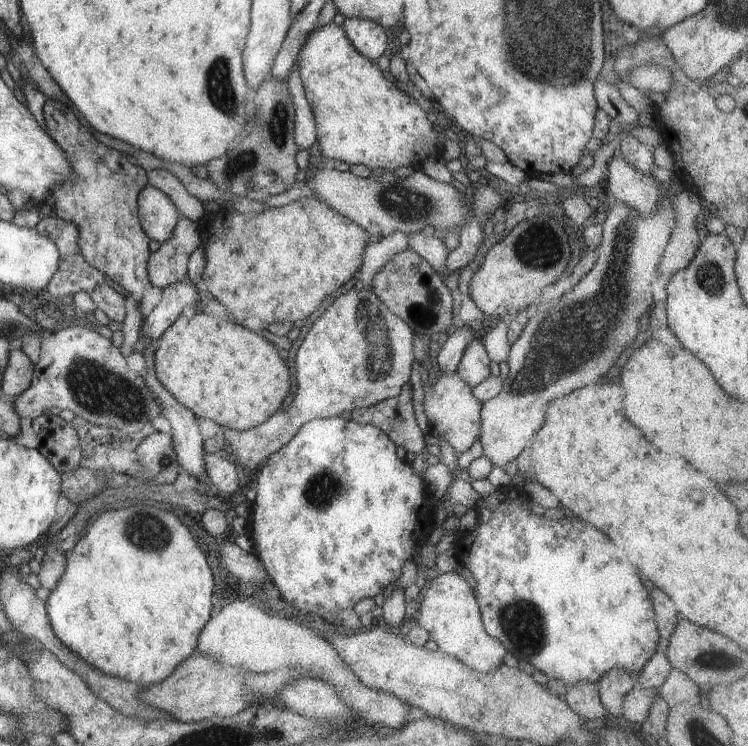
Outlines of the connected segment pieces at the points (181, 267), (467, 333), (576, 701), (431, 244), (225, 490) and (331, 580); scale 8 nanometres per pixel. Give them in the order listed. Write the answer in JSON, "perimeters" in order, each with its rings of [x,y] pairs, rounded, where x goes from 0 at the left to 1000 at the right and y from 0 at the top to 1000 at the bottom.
{"perimeters":[[[[242,290],[223,323],[202,336],[197,363],[202,382],[219,386],[250,371],[254,342],[270,327],[263,298]]],[[[636,438],[606,440],[606,448],[594,458],[583,484],[583,495],[607,503],[615,488],[622,464],[631,456]]],[[[781,913],[758,924],[757,944],[779,964],[797,965],[813,957],[801,934],[801,918]]],[[[564,311],[547,312],[547,332],[574,351],[586,367],[598,362],[598,346],[603,335],[584,318],[570,318]]],[[[275,607],[273,613],[274,634],[298,665],[310,665],[321,657],[318,630],[310,614],[302,610]]],[[[456,556],[434,562],[420,562],[405,568],[398,579],[373,605],[360,611],[348,626],[342,646],[342,669],[337,684],[337,718],[342,743],[349,751],[358,776],[372,786],[378,803],[384,808],[410,823],[425,820],[428,816],[449,820],[453,818],[472,818],[479,806],[485,802],[500,802],[511,795],[519,783],[532,784],[540,755],[555,747],[551,744],[555,732],[561,732],[564,724],[583,708],[580,702],[582,672],[572,666],[566,638],[559,637],[551,622],[535,615],[529,610],[529,597],[525,590],[505,572],[495,568],[485,570],[476,564],[461,563]]]]}

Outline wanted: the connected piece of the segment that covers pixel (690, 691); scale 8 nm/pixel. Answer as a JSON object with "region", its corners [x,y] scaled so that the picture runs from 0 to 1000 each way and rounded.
{"region":[[[898,897],[890,912],[880,922],[885,938],[890,940],[894,949],[918,941],[924,945],[936,944],[934,920],[910,898]]]}

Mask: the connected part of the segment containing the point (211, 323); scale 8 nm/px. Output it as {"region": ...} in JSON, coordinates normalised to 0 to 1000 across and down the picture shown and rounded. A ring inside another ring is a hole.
{"region":[[[265,416],[261,424],[250,426],[249,424],[239,424],[227,440],[223,440],[214,453],[214,464],[207,469],[207,500],[213,511],[222,519],[222,523],[235,532],[238,539],[242,539],[249,547],[253,547],[259,558],[269,566],[286,564],[290,570],[297,571],[299,575],[316,575],[317,578],[330,578],[354,563],[358,563],[380,539],[380,534],[388,525],[388,496],[382,492],[380,483],[374,479],[370,465],[344,446],[337,444],[334,434],[322,434],[318,432],[299,430],[294,425],[283,425]]]}

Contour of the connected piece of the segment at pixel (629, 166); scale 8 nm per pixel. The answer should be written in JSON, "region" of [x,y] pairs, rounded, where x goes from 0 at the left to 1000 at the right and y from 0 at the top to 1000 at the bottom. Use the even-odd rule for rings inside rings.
{"region":[[[822,210],[813,223],[813,261],[866,290],[880,276],[881,245],[870,233],[856,231],[845,218]]]}

